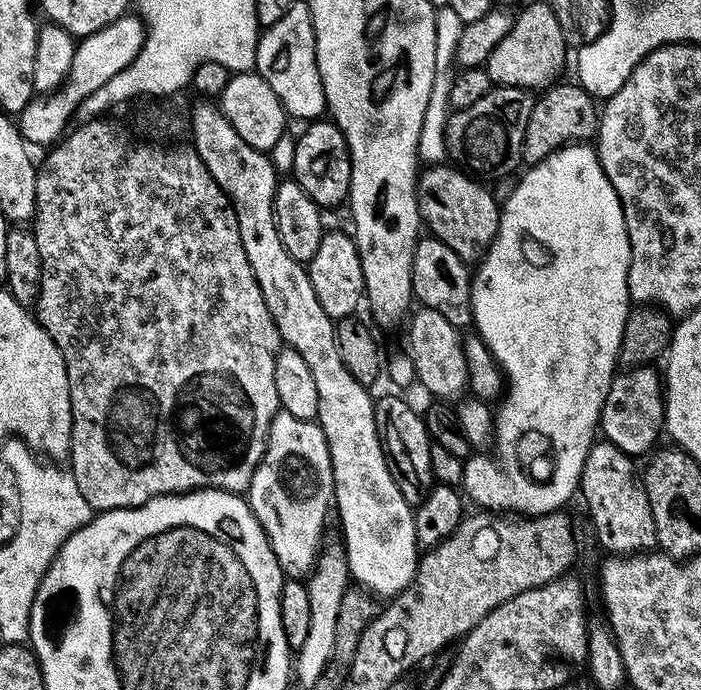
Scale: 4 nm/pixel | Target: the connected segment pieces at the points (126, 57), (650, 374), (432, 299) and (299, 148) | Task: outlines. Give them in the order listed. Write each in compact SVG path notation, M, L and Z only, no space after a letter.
M125 14L107 24L102 30L88 32L85 40L81 39L77 43L74 62L67 80L54 94L34 98L25 106L23 112L19 113L20 132L29 145L55 145L65 135L69 127L68 119L71 121L75 117L76 109L80 107L81 102L90 94L94 94L98 86L106 86L106 82L110 82L114 74L122 74L122 70L126 70L126 66L130 66L134 58L138 58L144 45L145 31L144 21L139 15Z
M652 366L630 368L613 376L606 402L602 406L598 428L603 439L633 458L640 458L643 452L651 453L657 447L656 439L660 432L662 436L664 428L666 384L661 373L659 376L654 369Z
M420 238L416 244L416 253L413 260L412 295L423 307L438 310L455 328L464 330L472 324L472 278L473 273L469 265L450 246L435 238Z
M328 118L313 120L305 128L308 129L301 136L297 135L295 137L296 149L294 150L294 166L290 173L291 179L296 180L298 186L302 186L302 190L306 190L306 194L310 194L310 198L314 198L314 202L321 210L336 208L340 203L341 207L348 199L350 178L352 177L352 159L350 158L346 138L342 134L340 127Z

